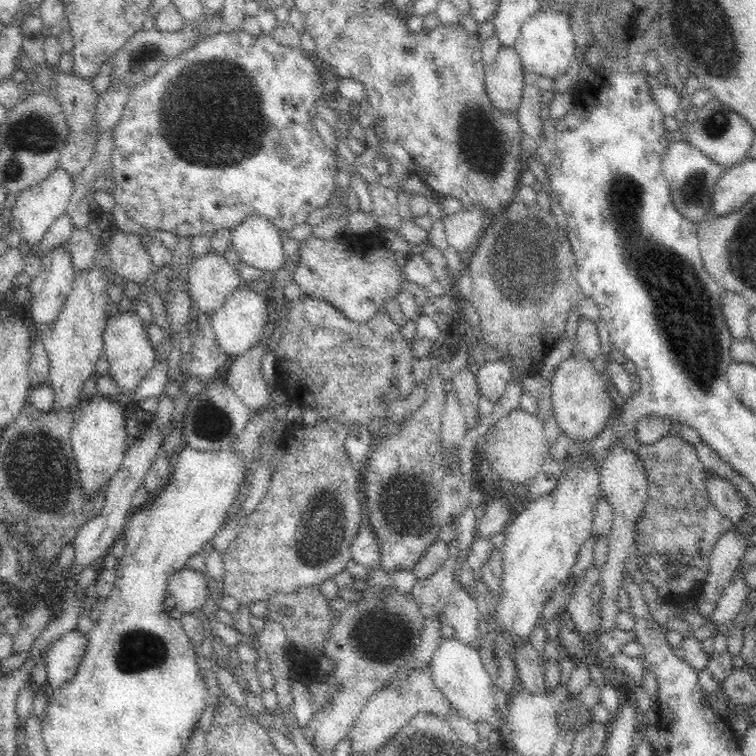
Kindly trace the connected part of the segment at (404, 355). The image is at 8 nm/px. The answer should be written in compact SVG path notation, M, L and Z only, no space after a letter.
M305 296L290 302L288 318L282 328L282 336L275 355L276 380L279 388L285 391L292 405L303 408L318 405L325 420L340 420L348 426L366 425L372 437L385 431L389 421L385 416L388 402L395 398L406 398L413 386L411 373L411 343L404 343L398 332L399 326L390 321L386 311L381 311L372 321L365 324L352 324L330 304Z

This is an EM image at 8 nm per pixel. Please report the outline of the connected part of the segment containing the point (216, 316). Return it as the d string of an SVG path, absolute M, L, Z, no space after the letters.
M245 284L232 294L229 300L219 309L210 314L211 325L220 350L230 360L240 358L244 352L252 350L263 335L264 326L270 321L272 306L269 297L258 296L246 291Z

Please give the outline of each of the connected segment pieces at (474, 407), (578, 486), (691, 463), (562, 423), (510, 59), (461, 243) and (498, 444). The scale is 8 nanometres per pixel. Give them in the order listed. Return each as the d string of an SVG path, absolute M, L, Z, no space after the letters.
M471 364L469 367L462 369L461 372L454 374L451 382L453 382L452 390L457 394L463 410L465 429L470 432L480 424L483 418L480 415L480 394L474 366Z
M569 449L554 488L536 497L505 527L505 545L500 552L504 592L500 594L500 600L496 600L496 621L500 621L505 634L516 643L528 639L544 602L574 572L582 546L593 536L596 506L604 499L600 487L601 463L602 459L597 461L585 450L577 456Z
M670 433L651 445L641 445L638 454L647 472L648 502L635 526L636 552L642 560L658 556L666 564L670 560L677 562L675 575L665 572L664 580L656 576L658 582L654 584L664 603L677 606L684 600L694 603L706 582L713 548L733 525L709 500L708 480L716 474L701 463L695 445L676 434Z
M574 355L563 360L554 370L551 390L557 425L573 444L598 438L612 420L612 408L618 402L614 395L607 393L606 381L602 374L594 370L591 361L585 358L580 360Z
M514 47L500 48L500 54L491 67L485 69L485 85L492 106L502 111L516 111L524 90L522 57Z
M478 209L446 216L443 225L448 249L454 249L452 252L460 256L478 245L487 227Z
M516 409L499 418L488 430L488 434L483 439L483 456L493 472L497 472L500 478L509 480L519 485L528 485L530 480L534 480L542 466L549 458L549 448L551 446L546 439L543 420L538 419L536 414L531 414L524 410Z

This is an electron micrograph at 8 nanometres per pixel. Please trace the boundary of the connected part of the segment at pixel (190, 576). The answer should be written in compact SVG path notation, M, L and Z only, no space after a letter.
M182 568L168 580L168 595L176 602L175 609L182 615L201 616L201 611L208 602L209 586L200 571Z

